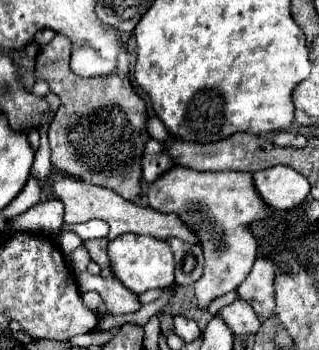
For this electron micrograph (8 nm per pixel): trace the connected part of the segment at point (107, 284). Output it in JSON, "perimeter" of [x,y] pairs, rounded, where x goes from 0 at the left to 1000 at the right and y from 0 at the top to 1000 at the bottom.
{"perimeter":[[[263,774],[241,786],[241,811],[257,834],[295,829],[307,834],[339,880],[339,897],[401,897],[439,886],[439,863],[420,834],[401,834],[389,811],[376,811],[357,789],[320,794],[313,786],[288,786]]]}

